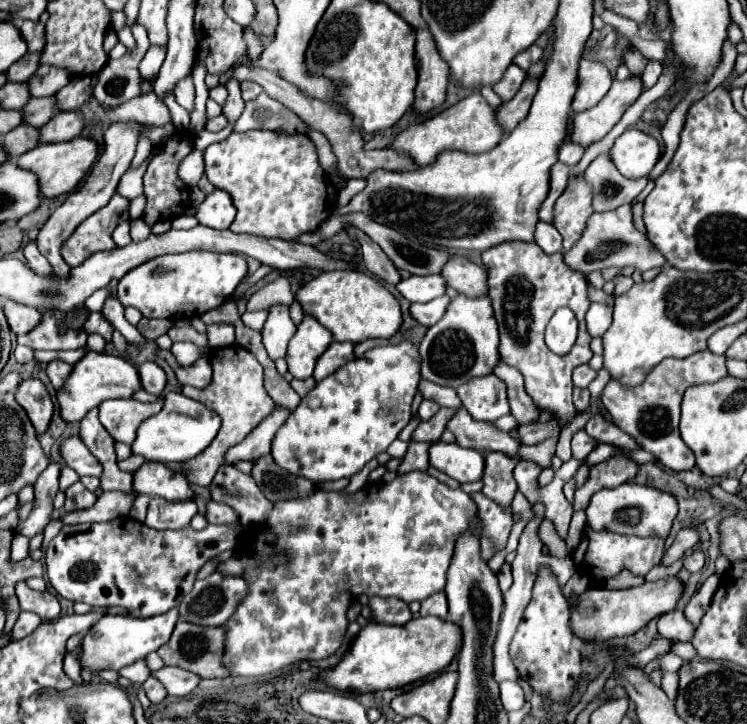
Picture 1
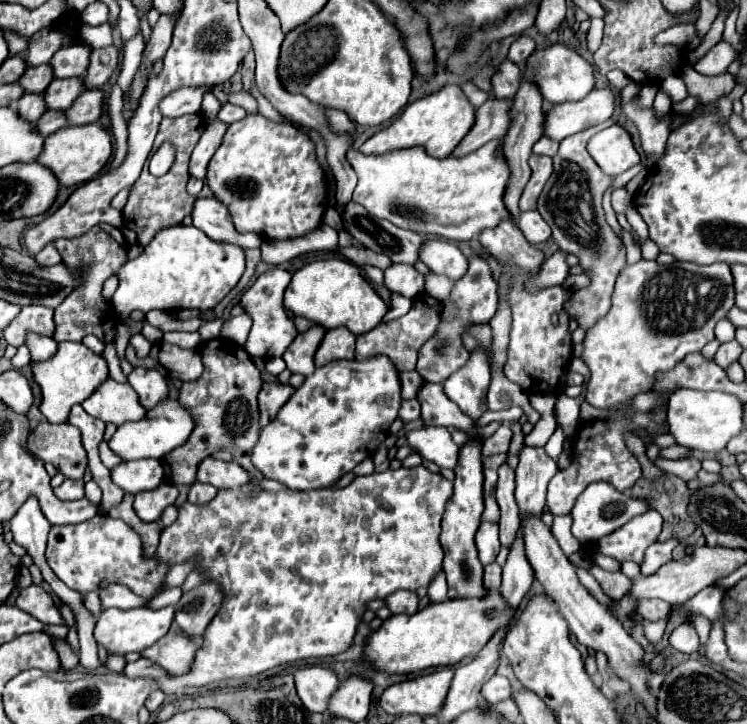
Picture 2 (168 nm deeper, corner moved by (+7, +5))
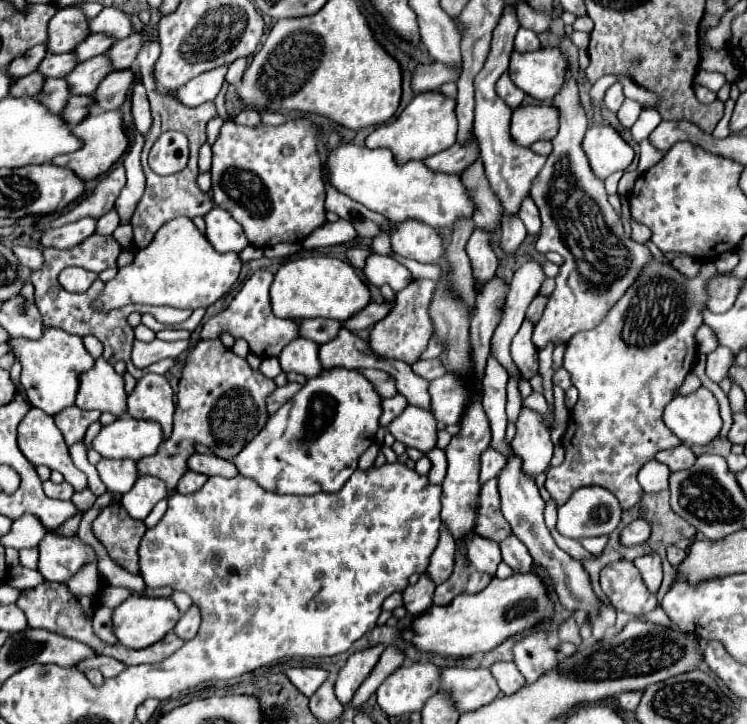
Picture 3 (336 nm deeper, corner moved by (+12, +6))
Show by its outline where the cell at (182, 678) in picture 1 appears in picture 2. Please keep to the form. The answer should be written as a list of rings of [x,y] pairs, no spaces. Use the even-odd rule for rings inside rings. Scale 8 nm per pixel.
[[[139,659],[135,663],[127,663],[125,671],[127,677],[165,677],[169,673],[165,673],[165,669],[159,669],[157,663],[147,661],[147,659]]]

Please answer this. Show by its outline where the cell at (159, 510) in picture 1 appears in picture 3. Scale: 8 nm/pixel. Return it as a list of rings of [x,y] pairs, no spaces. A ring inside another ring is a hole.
[[[142,476],[140,480],[136,480],[136,484],[132,486],[130,492],[122,494],[120,504],[126,508],[126,512],[136,518],[136,520],[144,520],[150,510],[162,500],[166,498],[166,484],[154,476]]]

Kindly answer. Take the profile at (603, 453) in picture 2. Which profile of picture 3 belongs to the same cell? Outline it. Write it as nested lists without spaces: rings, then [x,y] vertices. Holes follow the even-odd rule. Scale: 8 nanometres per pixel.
[[[652,260],[636,284],[628,288],[628,292],[616,302],[616,306],[608,312],[600,326],[592,330],[578,332],[568,344],[564,352],[564,368],[570,372],[572,384],[578,390],[578,402],[572,408],[568,432],[562,438],[562,448],[566,450],[566,458],[558,468],[546,470],[546,490],[560,504],[564,504],[576,488],[582,486],[602,486],[610,490],[622,510],[634,508],[644,494],[636,474],[638,470],[654,460],[656,452],[676,448],[682,444],[668,432],[668,426],[662,420],[664,406],[678,394],[680,384],[690,374],[696,360],[696,340],[694,334],[702,320],[702,306],[706,306],[706,282],[716,274],[712,262],[704,262],[702,270],[696,278],[686,278],[670,264],[658,264]]]

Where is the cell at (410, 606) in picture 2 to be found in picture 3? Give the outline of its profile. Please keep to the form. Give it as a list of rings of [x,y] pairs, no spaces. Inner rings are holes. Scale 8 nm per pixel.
[[[428,572],[420,574],[420,580],[414,586],[408,586],[404,590],[404,608],[412,616],[420,616],[432,608],[432,592],[436,590],[434,580],[430,580]]]

